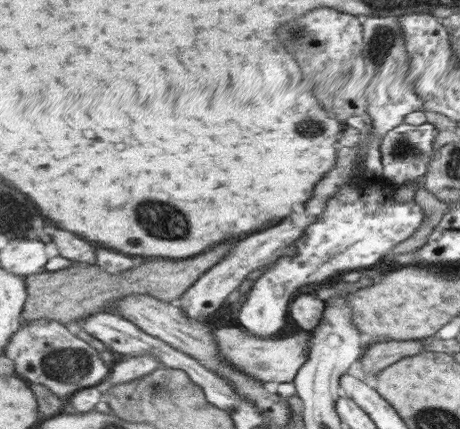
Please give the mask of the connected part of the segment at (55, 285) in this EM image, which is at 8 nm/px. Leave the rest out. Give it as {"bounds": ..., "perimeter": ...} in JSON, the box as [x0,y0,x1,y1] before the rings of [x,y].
{"bounds":[24,242,231,324],"perimeter":[[[225,242],[217,246],[215,250],[207,254],[199,254],[193,258],[193,264],[189,260],[185,262],[175,262],[175,260],[159,260],[153,258],[153,262],[143,262],[138,267],[129,270],[121,275],[108,275],[100,267],[85,264],[85,262],[75,262],[74,266],[58,272],[42,271],[36,275],[26,278],[29,296],[24,307],[24,322],[33,322],[47,318],[48,320],[57,320],[61,324],[66,321],[75,321],[78,323],[81,318],[87,318],[91,314],[97,314],[97,306],[113,306],[117,301],[125,296],[133,294],[151,295],[151,284],[153,284],[153,296],[165,303],[171,300],[181,299],[183,294],[187,293],[187,288],[192,288],[201,275],[213,269],[217,262],[231,250],[231,244]]]}

